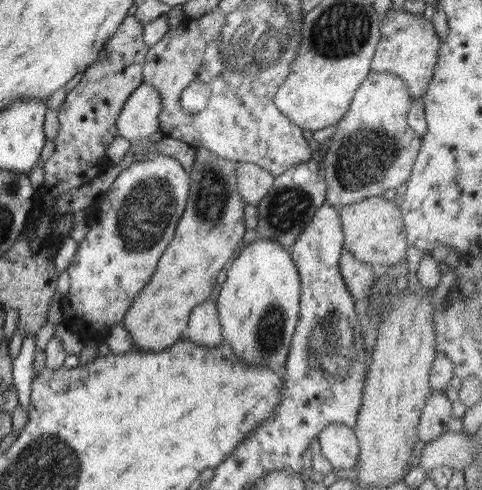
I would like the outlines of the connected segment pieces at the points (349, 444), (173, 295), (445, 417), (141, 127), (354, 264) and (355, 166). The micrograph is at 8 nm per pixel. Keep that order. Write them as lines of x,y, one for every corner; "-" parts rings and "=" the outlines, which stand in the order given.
332,423
318,433
320,452
336,470
348,470
359,459
359,442
355,432
345,424
=
204,147
196,149
196,160
187,168
189,197
176,234
149,283
123,318
122,324
140,351
161,351
184,338
191,310
209,300
214,285
222,278
247,230
244,222
246,204
237,187
237,162
219,157
=
434,391
428,395
425,407
417,426
418,441
430,442
449,429
452,417
452,402
442,391
=
142,83
126,100
118,118
118,136
130,140
148,140
158,132
158,118
163,106
160,93
149,84
=
344,249
340,253
340,275
346,283
348,292
358,302
364,302
370,294
370,287
377,281
372,265
358,260
350,251
=
370,71
356,90
346,114
336,125
328,152
324,156
323,169
327,184
326,202
335,209
354,204
368,197
382,195
390,188
407,184
413,162
420,152
421,137
408,125
407,112
411,96
406,83
398,75
382,71

